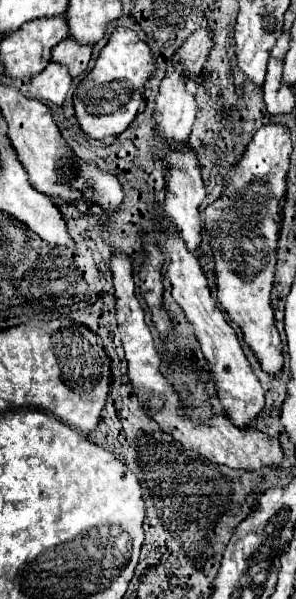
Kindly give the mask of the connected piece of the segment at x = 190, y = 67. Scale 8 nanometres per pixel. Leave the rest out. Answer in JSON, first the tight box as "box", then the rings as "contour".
{"box":[176,27,214,79],"contour":[[[204,27],[194,31],[186,41],[184,45],[176,51],[176,59],[182,61],[184,65],[184,75],[188,79],[194,79],[196,71],[202,71],[206,59],[208,59],[208,53],[214,45],[214,39],[212,39],[212,33],[206,31]]]}

